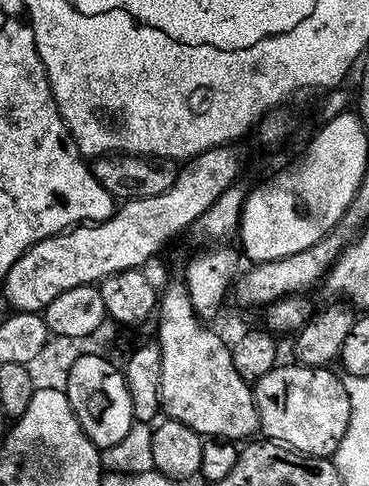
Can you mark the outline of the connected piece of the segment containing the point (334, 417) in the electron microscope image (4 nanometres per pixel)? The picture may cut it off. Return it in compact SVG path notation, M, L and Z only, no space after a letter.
M301 364L293 365L279 365L256 383L254 400L258 404L261 433L269 441L280 442L300 454L333 459L350 428L352 408L346 383L330 374L334 372L329 369L312 370Z

